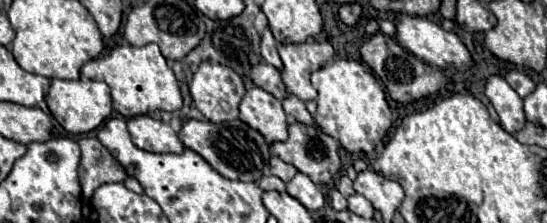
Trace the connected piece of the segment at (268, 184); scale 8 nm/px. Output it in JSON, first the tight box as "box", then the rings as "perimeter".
{"box":[258,175,286,193],"perimeter":[[[274,175],[262,177],[262,179],[258,181],[258,185],[260,185],[264,191],[280,191],[280,193],[284,193],[284,189],[286,189],[286,183],[284,183],[282,179],[274,177]]]}

